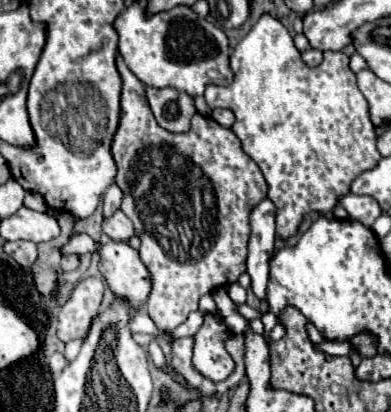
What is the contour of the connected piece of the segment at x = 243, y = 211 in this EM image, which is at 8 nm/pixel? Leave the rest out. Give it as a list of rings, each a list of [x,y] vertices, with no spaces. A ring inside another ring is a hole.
[[[117,54],[117,70],[123,80],[121,124],[113,138],[113,158],[117,164],[115,182],[123,190],[121,210],[135,226],[141,238],[139,256],[149,268],[151,292],[145,304],[147,314],[159,328],[161,336],[173,342],[171,332],[183,324],[191,310],[197,310],[199,298],[213,290],[233,284],[245,272],[249,242],[249,212],[267,196],[267,184],[257,164],[243,152],[239,138],[231,128],[221,128],[213,118],[195,114],[191,130],[173,134],[163,130],[145,100],[145,84],[137,80]]]

